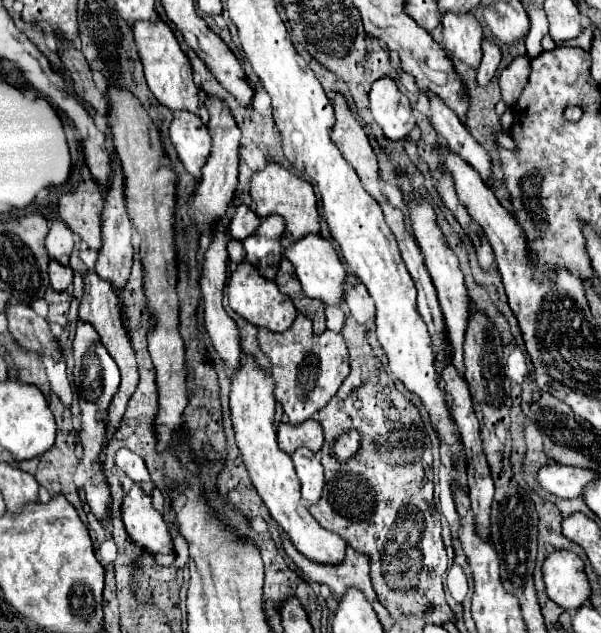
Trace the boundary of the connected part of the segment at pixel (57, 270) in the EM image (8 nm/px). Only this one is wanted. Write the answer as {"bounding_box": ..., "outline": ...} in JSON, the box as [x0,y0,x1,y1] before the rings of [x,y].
{"bounding_box":[50,261,74,291],"outline":[[[58,261],[50,263],[50,283],[56,291],[66,291],[72,285],[74,271],[70,265],[60,265]]]}

